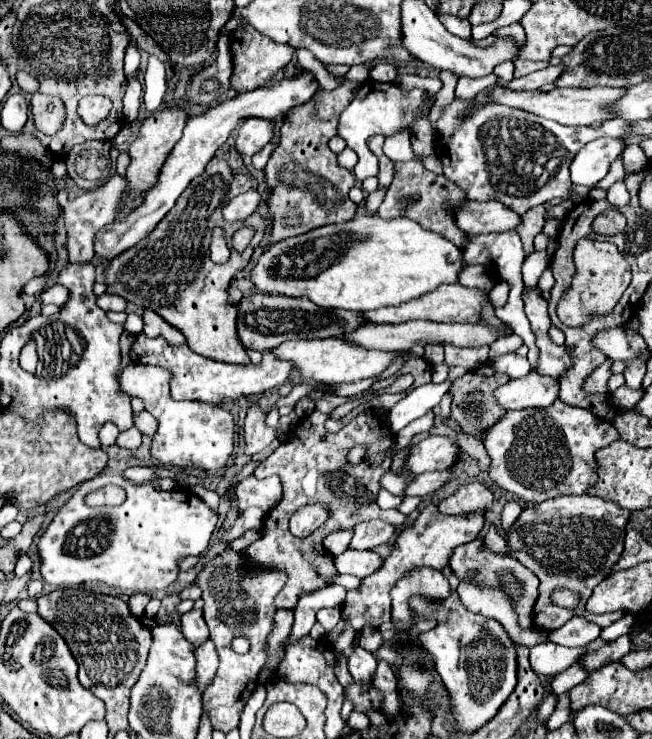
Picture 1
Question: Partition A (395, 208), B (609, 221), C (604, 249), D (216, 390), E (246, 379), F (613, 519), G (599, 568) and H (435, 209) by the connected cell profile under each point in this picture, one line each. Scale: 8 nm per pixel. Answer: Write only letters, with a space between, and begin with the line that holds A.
A H
B
C
D E
F G

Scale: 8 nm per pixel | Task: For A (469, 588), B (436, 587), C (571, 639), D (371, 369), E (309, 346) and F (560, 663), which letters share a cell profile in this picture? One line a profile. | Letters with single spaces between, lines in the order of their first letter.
A
B
C
D E
F

